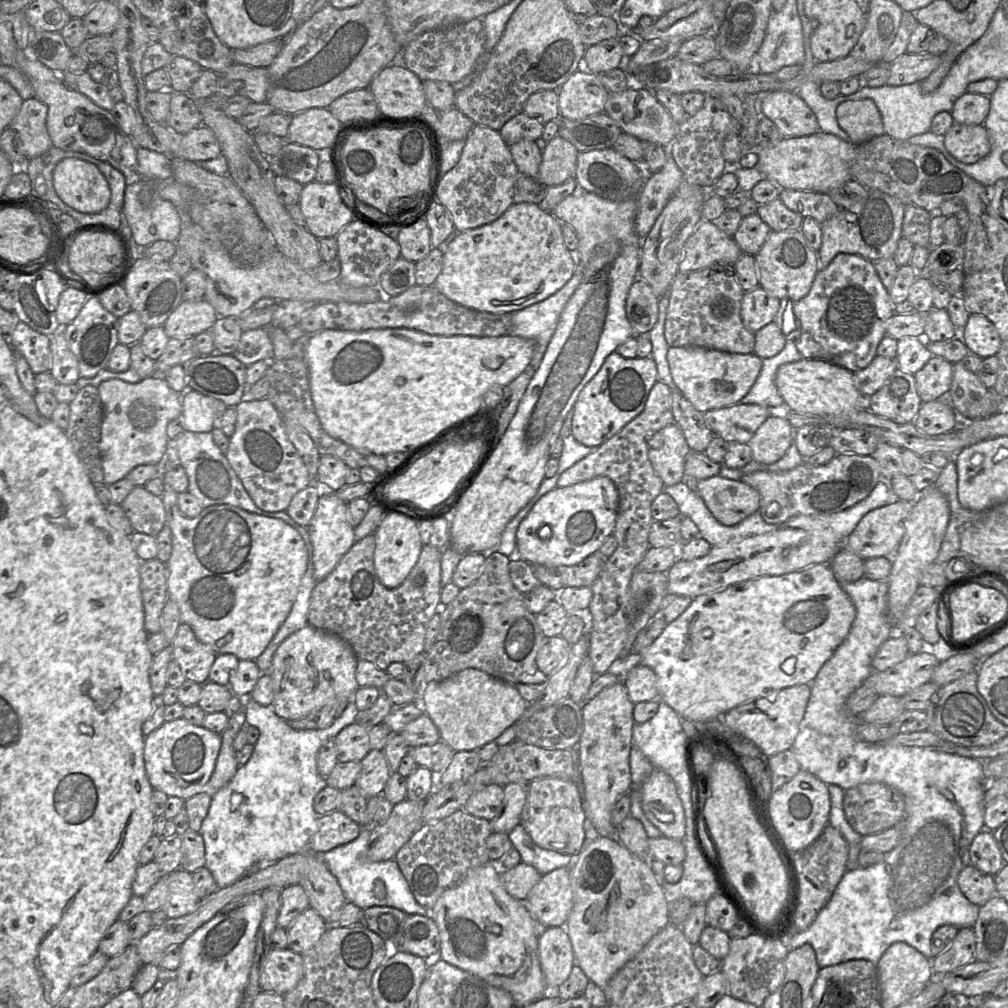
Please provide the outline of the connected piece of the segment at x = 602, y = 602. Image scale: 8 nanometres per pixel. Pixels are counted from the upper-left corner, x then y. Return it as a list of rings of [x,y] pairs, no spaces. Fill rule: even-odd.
[[[658,380],[650,391],[644,410],[594,452],[565,470],[557,481],[557,487],[567,487],[606,476],[614,482],[619,493],[619,506],[613,532],[617,540],[617,548],[606,560],[591,585],[592,599],[588,606],[591,614],[588,657],[596,675],[612,671],[617,667],[617,660],[621,658],[624,643],[628,638],[625,608],[630,601],[630,581],[638,564],[650,548],[648,535],[654,521],[651,505],[665,488],[649,459],[648,440],[656,432],[675,422],[671,395],[672,390]]]

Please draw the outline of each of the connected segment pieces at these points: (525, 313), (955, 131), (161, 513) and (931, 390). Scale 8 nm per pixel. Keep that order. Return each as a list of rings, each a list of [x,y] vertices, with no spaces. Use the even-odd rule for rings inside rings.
[[[576,267],[571,279],[556,293],[541,302],[512,312],[509,335],[531,339],[535,342],[530,368],[538,368],[557,327],[560,315],[578,288],[581,279],[582,271]]]
[[[956,124],[943,136],[948,152],[958,161],[974,164],[987,156],[991,141],[987,129],[981,125]]]
[[[135,486],[120,503],[134,532],[157,536],[166,525],[166,512],[162,497]]]
[[[933,356],[915,375],[917,393],[923,403],[946,398],[953,378],[953,364]]]

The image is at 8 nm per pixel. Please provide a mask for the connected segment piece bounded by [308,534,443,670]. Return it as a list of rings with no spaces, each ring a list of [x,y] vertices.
[[[370,534],[358,541],[344,554],[333,571],[318,581],[312,590],[308,624],[341,637],[353,648],[358,659],[367,660],[386,670],[394,662],[405,663],[424,652],[428,623],[441,608],[441,556],[438,548],[425,544],[419,559],[406,579],[396,588],[388,589],[379,580],[374,567],[375,537]]]

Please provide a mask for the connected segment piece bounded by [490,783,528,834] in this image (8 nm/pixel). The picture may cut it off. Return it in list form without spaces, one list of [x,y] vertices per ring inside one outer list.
[[[510,783],[504,786],[504,799],[499,815],[492,819],[493,832],[509,834],[520,824],[527,797],[528,784]]]

